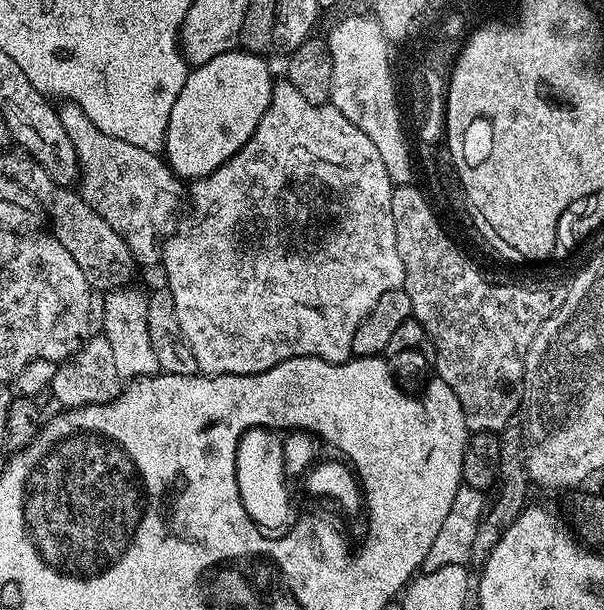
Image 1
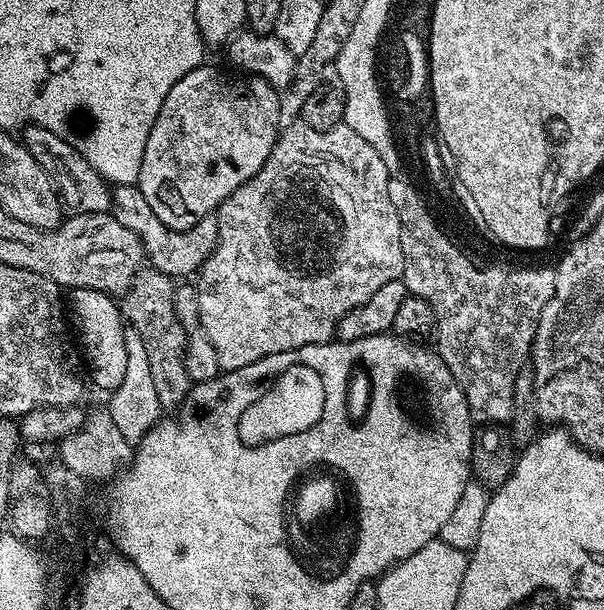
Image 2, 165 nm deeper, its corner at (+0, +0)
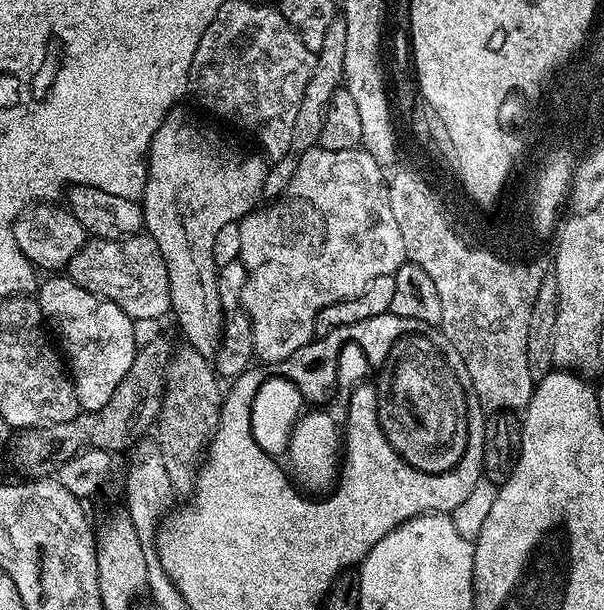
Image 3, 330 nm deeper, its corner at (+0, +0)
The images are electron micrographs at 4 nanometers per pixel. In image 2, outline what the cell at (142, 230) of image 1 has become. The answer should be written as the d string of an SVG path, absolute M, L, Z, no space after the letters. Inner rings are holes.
M121 184L113 191L111 215L115 216L126 230L134 230L144 247L147 263L157 272L164 272L173 278L188 278L199 273L208 255L216 248L218 242L218 218L215 214L202 218L190 230L171 232L158 220L158 214L150 210L150 202L142 198L139 187Z

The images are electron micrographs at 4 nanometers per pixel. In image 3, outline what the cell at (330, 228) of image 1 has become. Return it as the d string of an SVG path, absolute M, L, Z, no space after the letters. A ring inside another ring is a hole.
M317 146L299 153L294 178L290 178L290 182L284 187L284 193L275 197L269 204L272 204L269 208L261 207L259 210L253 210L239 221L242 236L239 261L248 275L242 286L240 307L250 318L252 355L264 366L280 364L298 350L302 350L302 346L311 344L317 335L316 319L322 310L326 310L326 306L334 306L334 302L342 302L346 298L354 298L358 294L362 294L362 290L366 290L366 286L370 286L370 282L374 282L374 278L395 276L397 270L406 262L402 233L398 231L398 221L394 218L394 210L390 210L390 198L388 188L384 184L382 170L379 169L374 157L369 152L365 152L363 147L357 146L350 150L326 150Z

